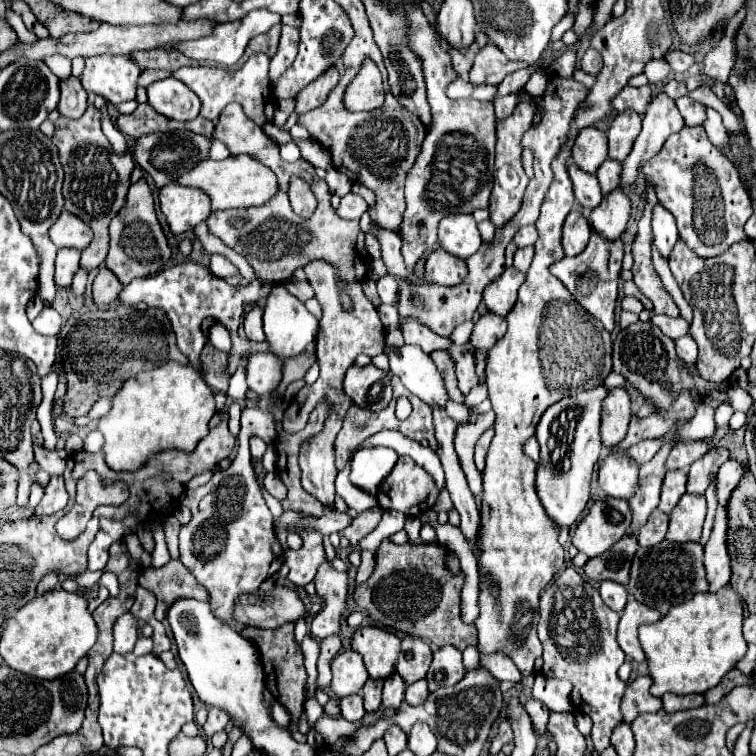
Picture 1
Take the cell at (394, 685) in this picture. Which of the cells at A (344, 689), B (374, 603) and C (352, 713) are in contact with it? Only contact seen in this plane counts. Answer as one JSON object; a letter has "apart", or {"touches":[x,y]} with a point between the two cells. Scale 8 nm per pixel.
{"A":"apart","B":"apart","C":"apart"}

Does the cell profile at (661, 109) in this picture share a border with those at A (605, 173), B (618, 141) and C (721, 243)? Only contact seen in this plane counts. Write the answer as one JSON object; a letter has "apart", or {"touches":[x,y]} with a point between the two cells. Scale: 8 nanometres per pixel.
{"A":{"touches":[622,174]},"B":{"touches":[634,141]},"C":{"touches":[660,149]}}

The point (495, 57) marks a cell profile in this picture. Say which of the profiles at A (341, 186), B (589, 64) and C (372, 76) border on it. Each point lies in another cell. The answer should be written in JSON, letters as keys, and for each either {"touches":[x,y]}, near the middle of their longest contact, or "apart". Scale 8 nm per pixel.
{"A":"apart","B":"apart","C":"apart"}

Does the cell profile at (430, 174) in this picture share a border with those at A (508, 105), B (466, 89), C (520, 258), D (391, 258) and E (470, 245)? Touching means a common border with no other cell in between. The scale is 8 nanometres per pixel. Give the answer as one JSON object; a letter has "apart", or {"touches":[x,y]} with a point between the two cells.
{"A":{"touches":[494,110]},"B":{"touches":[450,97]},"C":"apart","D":{"touches":[401,252]},"E":{"touches":[443,218]}}

